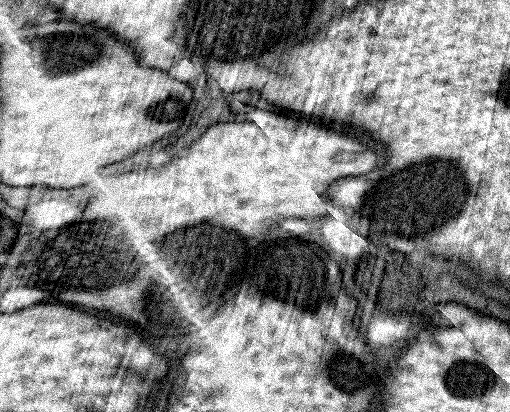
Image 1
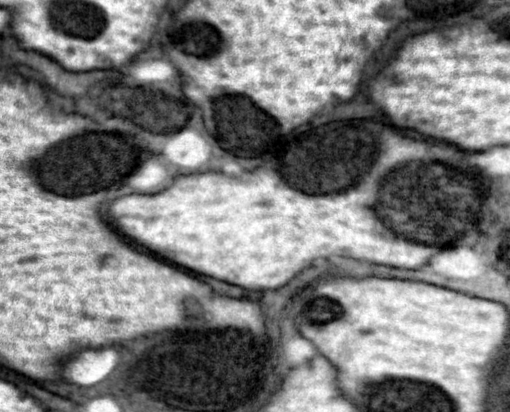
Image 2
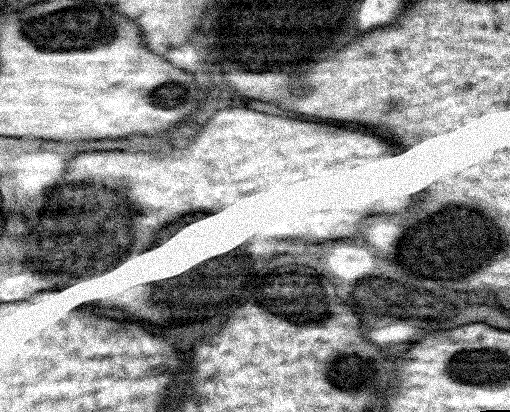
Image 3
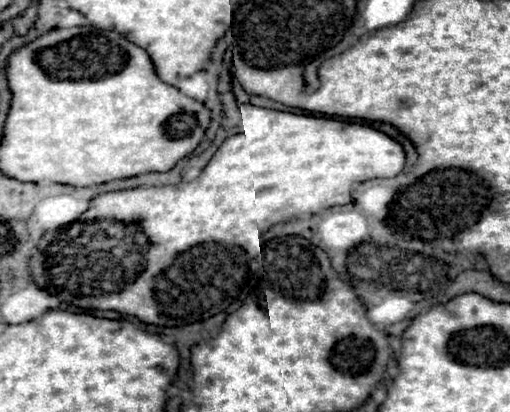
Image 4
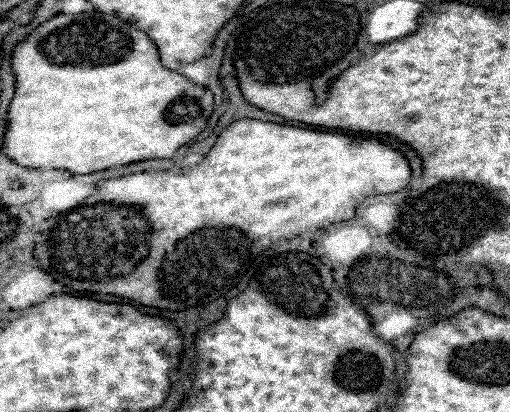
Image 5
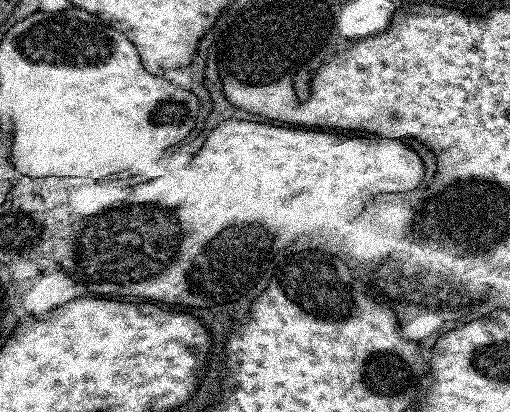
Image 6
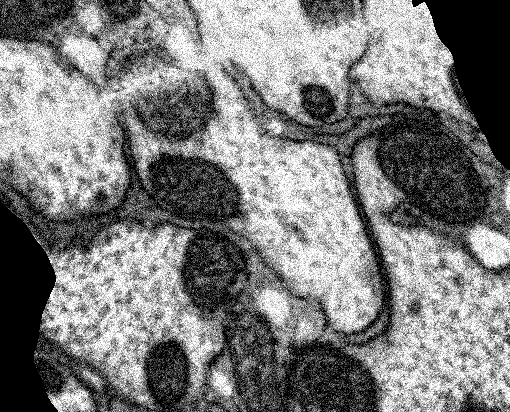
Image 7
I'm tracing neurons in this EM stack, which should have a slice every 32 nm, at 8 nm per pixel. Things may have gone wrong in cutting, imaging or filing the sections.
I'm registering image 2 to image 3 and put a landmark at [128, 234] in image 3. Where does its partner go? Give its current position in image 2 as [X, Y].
[379, 190]

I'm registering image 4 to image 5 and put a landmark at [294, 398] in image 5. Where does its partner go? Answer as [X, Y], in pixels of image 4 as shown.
[293, 383]

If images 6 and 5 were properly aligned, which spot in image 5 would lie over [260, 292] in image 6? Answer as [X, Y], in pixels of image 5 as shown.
[240, 293]

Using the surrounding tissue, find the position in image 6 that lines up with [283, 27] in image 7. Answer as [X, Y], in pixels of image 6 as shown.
[76, 95]

